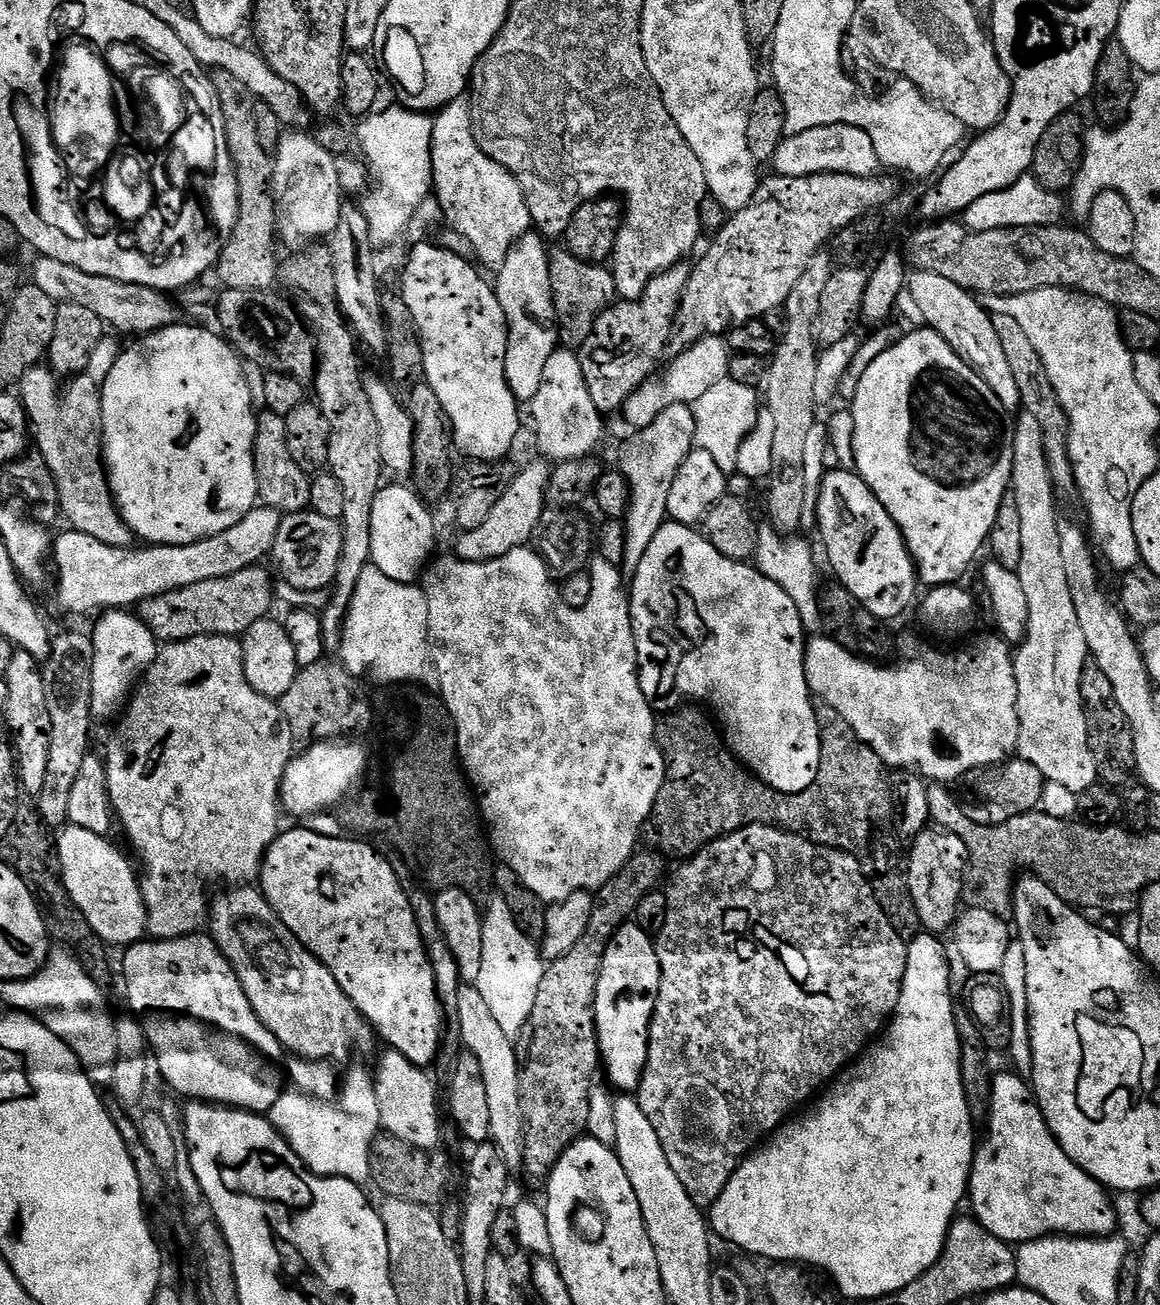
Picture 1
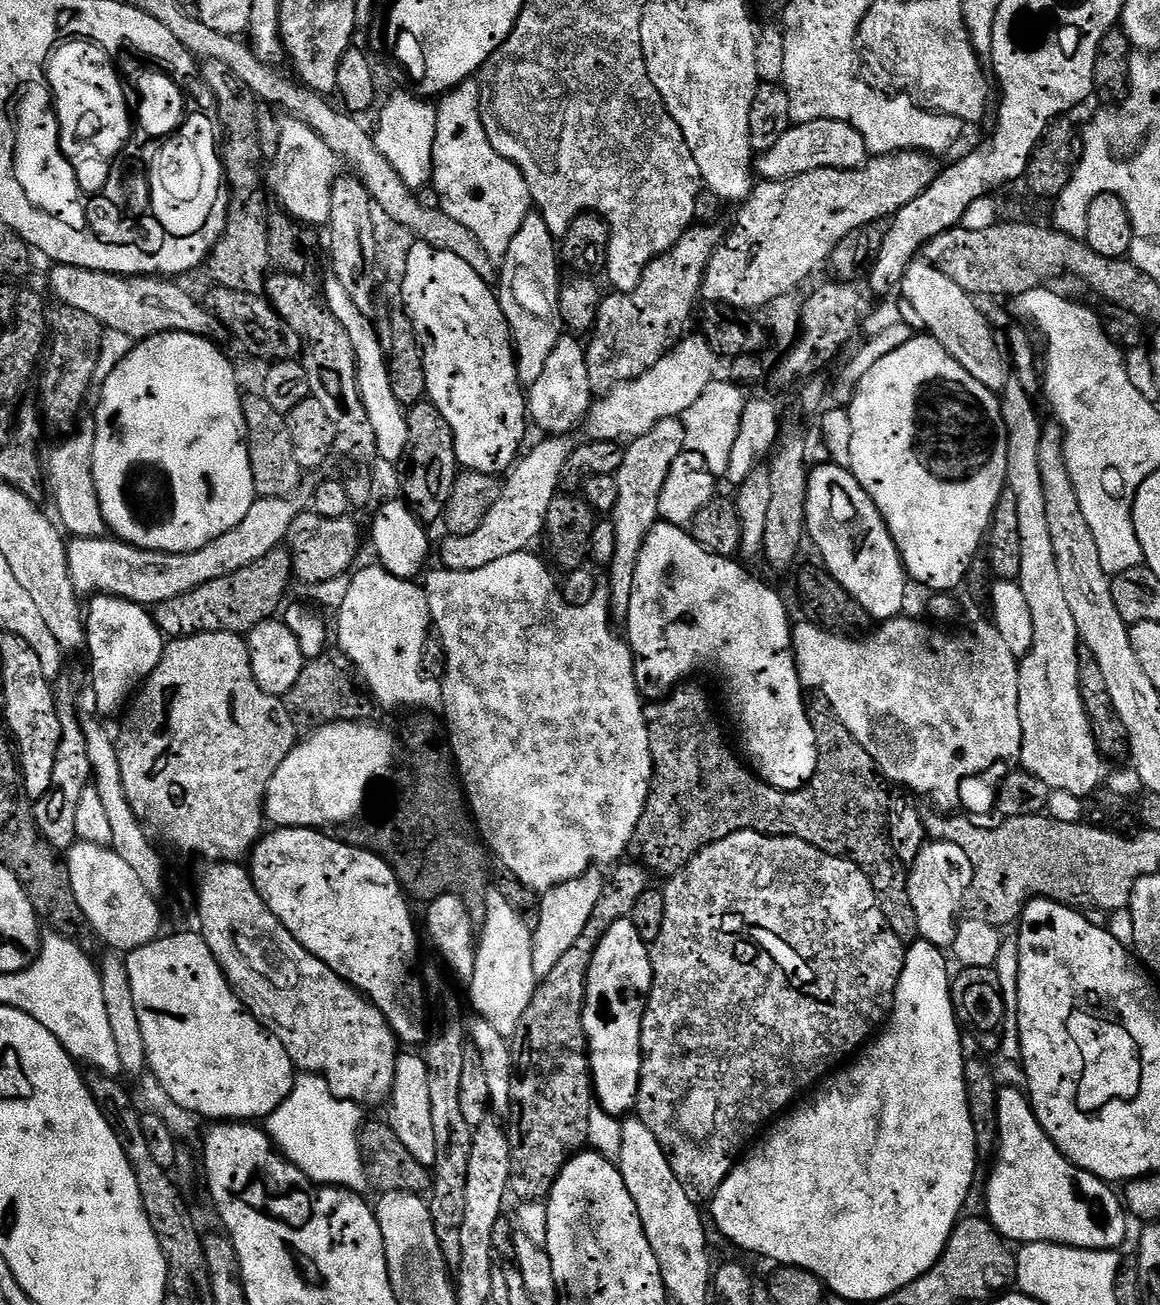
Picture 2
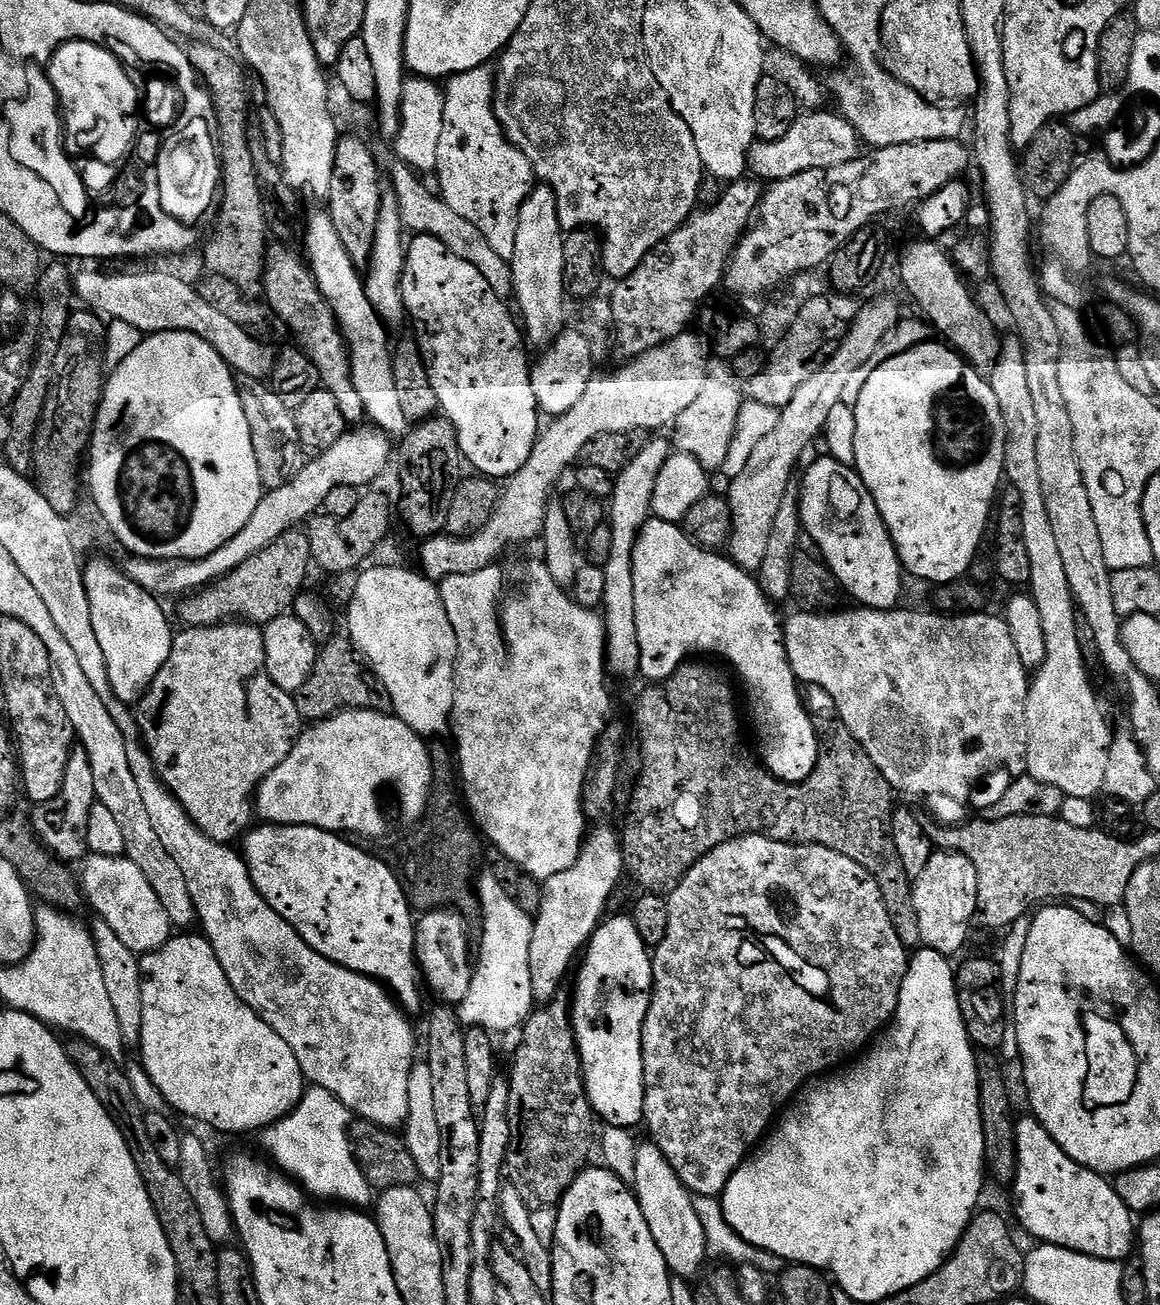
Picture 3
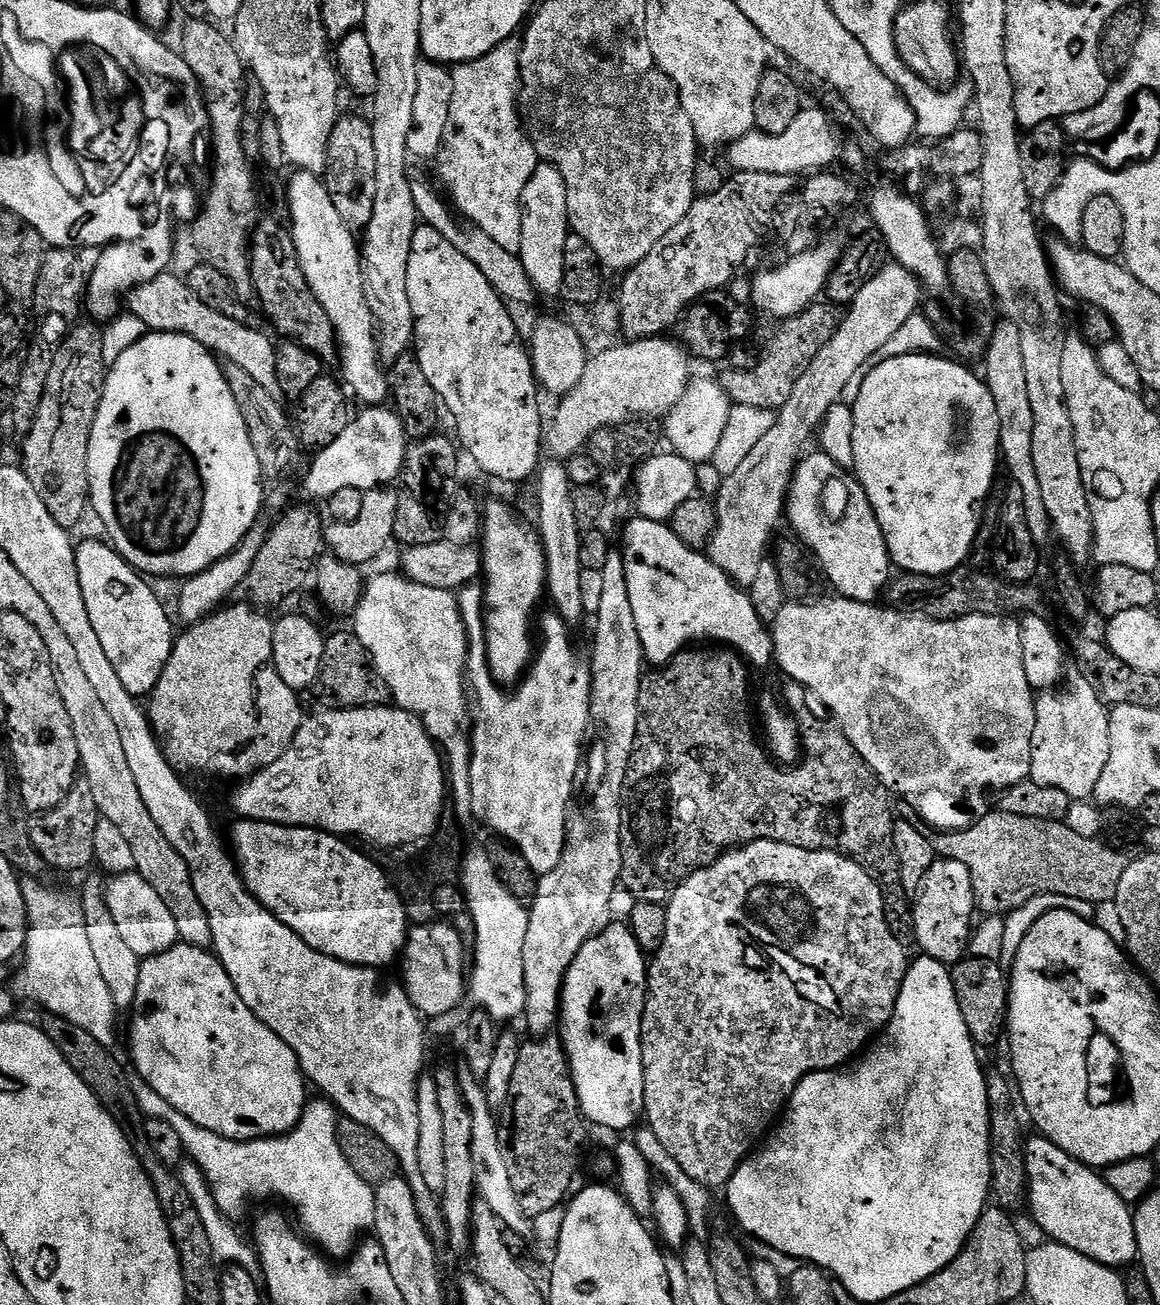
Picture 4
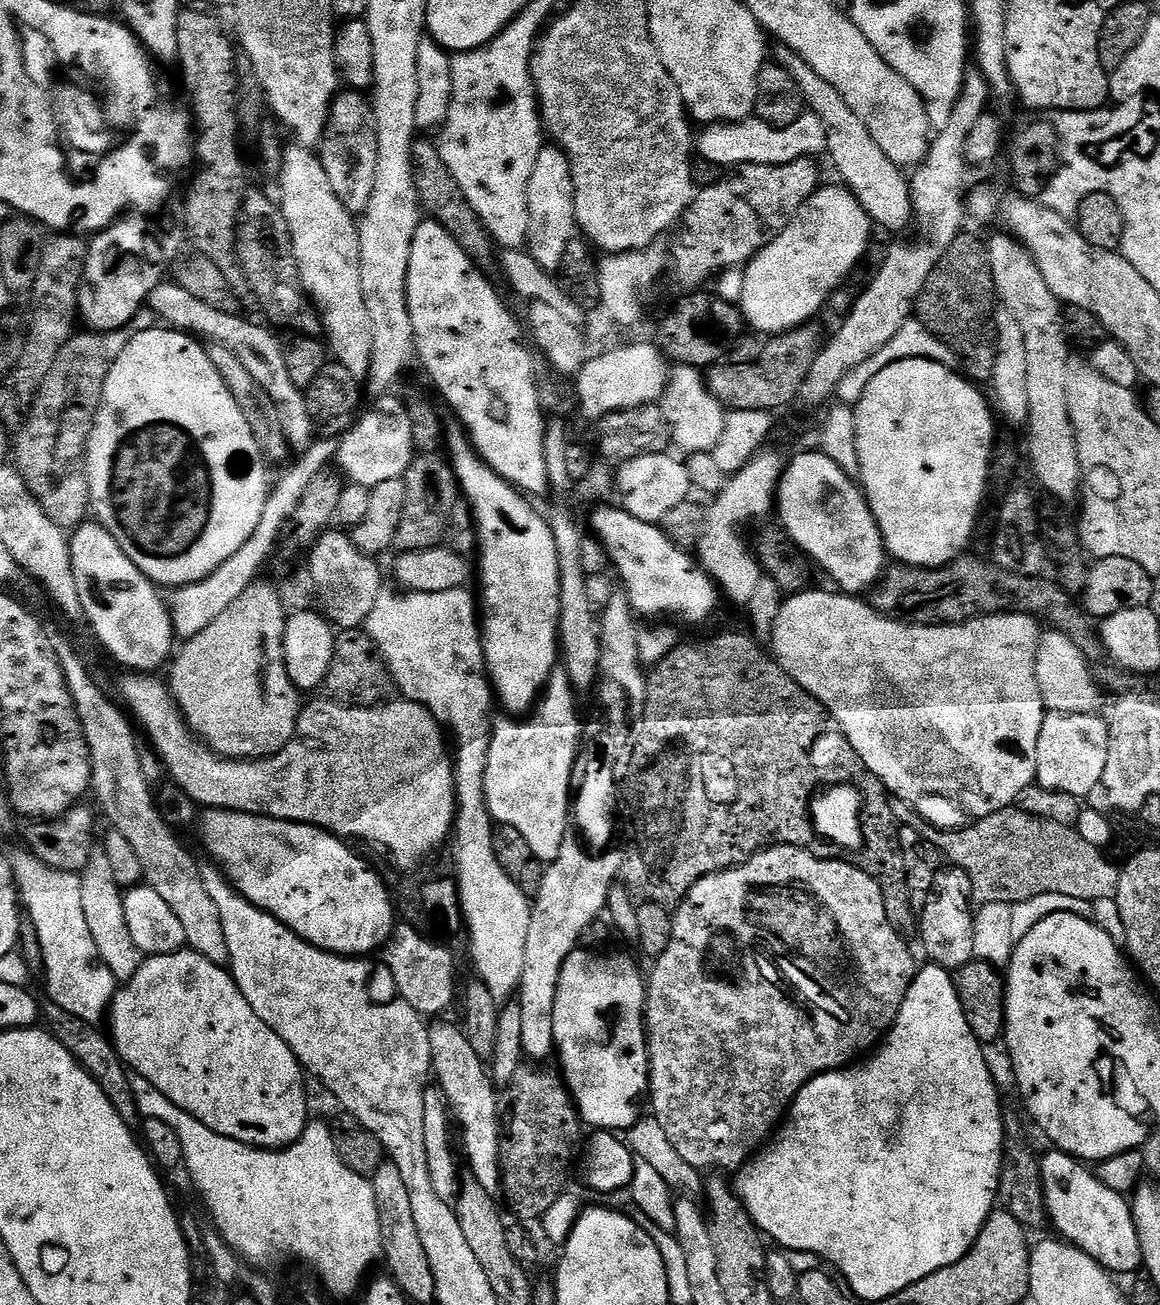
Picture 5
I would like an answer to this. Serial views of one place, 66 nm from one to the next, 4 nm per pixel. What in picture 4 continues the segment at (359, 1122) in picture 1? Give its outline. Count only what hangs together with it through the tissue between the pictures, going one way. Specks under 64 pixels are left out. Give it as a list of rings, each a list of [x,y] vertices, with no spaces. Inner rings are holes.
[[[319,1098],[307,1105],[304,1116],[292,1131],[284,1136],[274,1136],[267,1140],[231,1140],[214,1134],[214,1130],[206,1130],[190,1118],[178,1114],[178,1110],[168,1108],[166,1118],[174,1130],[178,1130],[178,1138],[182,1138],[182,1146],[187,1159],[192,1160],[205,1172],[206,1182],[213,1191],[214,1201],[218,1204],[221,1214],[229,1220],[239,1221],[239,1216],[248,1208],[248,1196],[256,1200],[268,1200],[272,1195],[285,1200],[296,1211],[295,1219],[300,1219],[299,1227],[306,1233],[307,1239],[321,1253],[332,1256],[351,1257],[358,1241],[365,1235],[364,1231],[374,1225],[374,1198],[376,1193],[373,1185],[362,1182],[354,1170],[350,1170],[350,1162],[346,1162],[346,1154],[338,1146],[336,1126],[338,1112],[327,1099]]]

